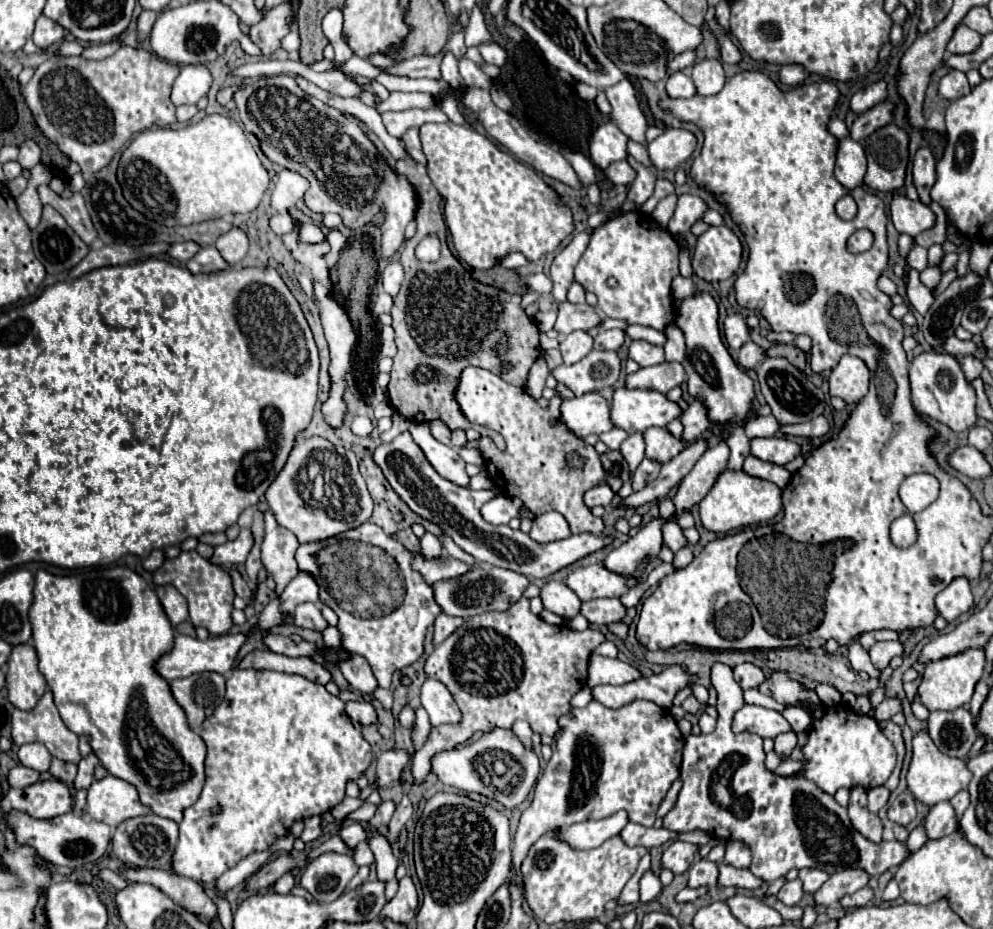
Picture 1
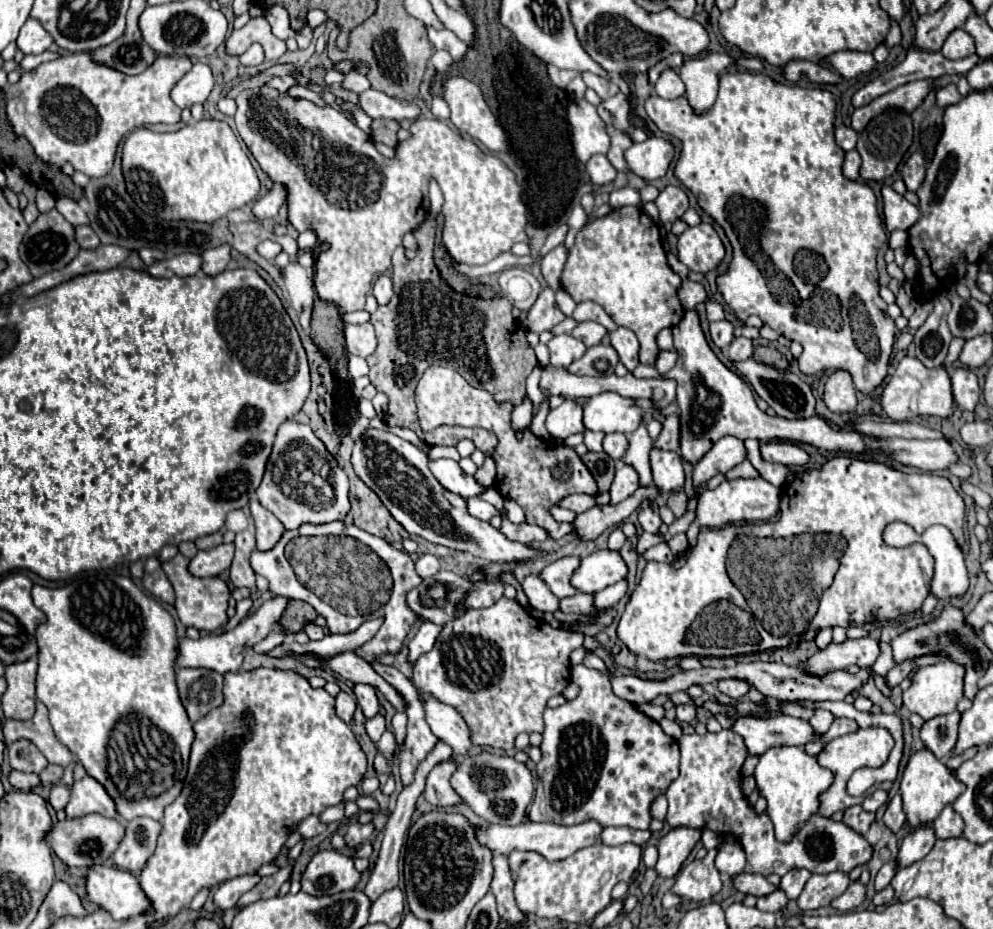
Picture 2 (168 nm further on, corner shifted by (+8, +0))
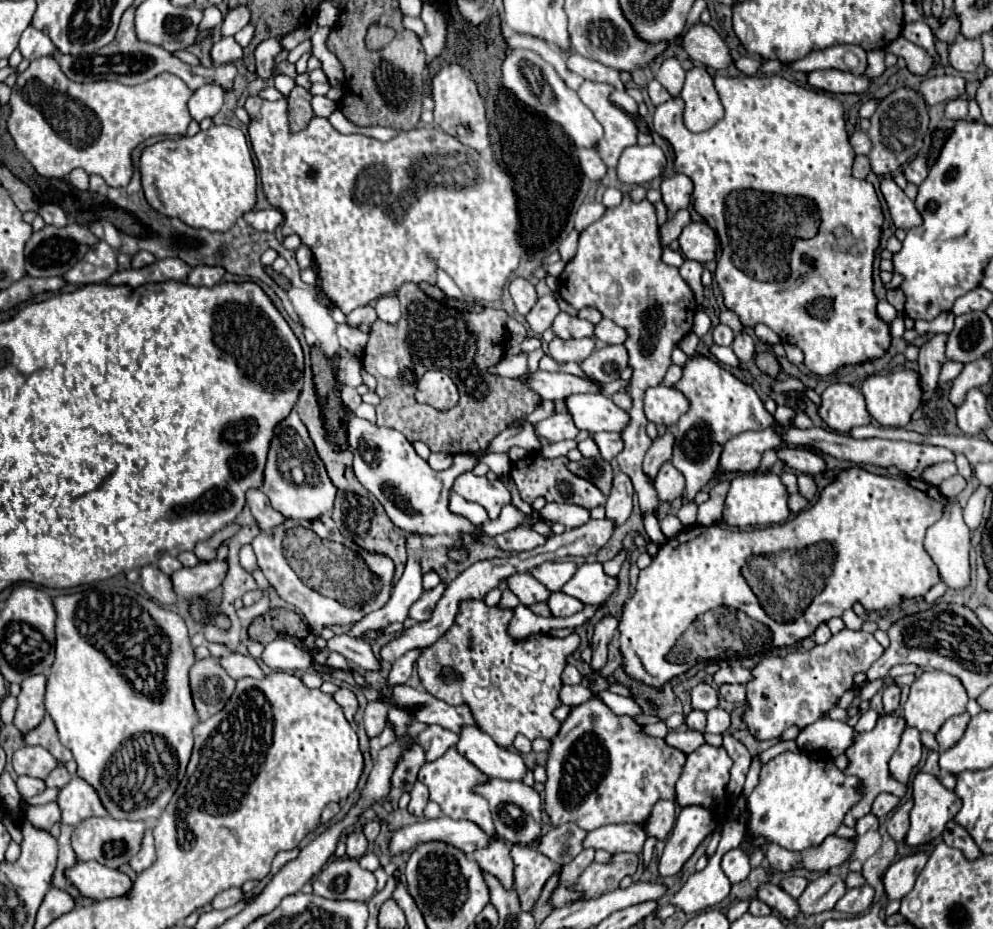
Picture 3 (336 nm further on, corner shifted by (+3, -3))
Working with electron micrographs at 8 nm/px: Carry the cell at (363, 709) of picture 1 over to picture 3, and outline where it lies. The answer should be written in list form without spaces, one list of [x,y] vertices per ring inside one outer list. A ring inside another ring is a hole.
[[[341,687],[333,697],[335,697],[335,701],[343,707],[345,719],[347,719],[349,723],[353,723],[353,715],[357,713],[357,697],[355,697],[355,693],[353,693],[351,689],[347,689],[347,687]]]

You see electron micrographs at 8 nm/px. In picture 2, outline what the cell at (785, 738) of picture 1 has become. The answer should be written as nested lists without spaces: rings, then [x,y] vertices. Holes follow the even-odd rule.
[[[778,746],[764,752],[754,770],[756,788],[762,798],[766,798],[766,814],[774,824],[776,840],[792,842],[796,832],[818,812],[820,794],[832,786],[832,772],[820,768],[816,756],[806,754],[800,746]]]

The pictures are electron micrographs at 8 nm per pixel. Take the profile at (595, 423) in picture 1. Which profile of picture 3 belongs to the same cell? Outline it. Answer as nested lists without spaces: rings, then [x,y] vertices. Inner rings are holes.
[[[557,413],[549,419],[543,419],[535,425],[535,433],[549,439],[549,441],[563,441],[563,439],[575,439],[579,435],[579,429],[573,423],[573,417],[569,413]]]

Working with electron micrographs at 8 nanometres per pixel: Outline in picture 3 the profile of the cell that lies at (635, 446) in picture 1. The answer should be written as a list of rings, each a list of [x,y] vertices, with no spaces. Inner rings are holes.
[[[597,433],[593,439],[605,461],[613,461],[623,451],[623,439],[619,433]]]

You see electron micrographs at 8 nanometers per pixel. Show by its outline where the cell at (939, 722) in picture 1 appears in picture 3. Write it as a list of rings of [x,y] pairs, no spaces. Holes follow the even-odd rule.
[[[963,713],[963,715],[955,715],[943,723],[943,727],[935,735],[937,743],[939,743],[939,753],[947,751],[949,747],[953,747],[963,737],[969,719],[971,719],[969,713]]]

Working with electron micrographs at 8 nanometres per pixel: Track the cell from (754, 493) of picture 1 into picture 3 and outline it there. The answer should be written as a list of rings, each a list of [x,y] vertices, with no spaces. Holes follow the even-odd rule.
[[[765,473],[757,477],[737,477],[731,481],[731,489],[725,499],[725,509],[723,509],[723,523],[731,527],[755,527],[755,525],[773,525],[773,523],[783,523],[789,517],[789,507],[787,507],[787,497],[789,493],[785,491],[779,475],[775,473]]]

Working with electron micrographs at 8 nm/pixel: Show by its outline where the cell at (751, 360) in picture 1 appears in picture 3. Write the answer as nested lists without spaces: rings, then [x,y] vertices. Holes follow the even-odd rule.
[[[739,333],[739,335],[735,335],[735,341],[733,341],[731,349],[733,349],[733,353],[739,357],[741,363],[747,363],[747,361],[751,361],[753,355],[755,355],[755,341],[753,341],[753,337],[747,335],[747,333]]]

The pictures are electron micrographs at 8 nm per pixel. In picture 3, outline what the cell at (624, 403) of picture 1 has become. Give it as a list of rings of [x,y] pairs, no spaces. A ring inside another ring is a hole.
[[[581,393],[567,399],[567,409],[573,415],[573,421],[579,429],[589,431],[591,435],[601,431],[621,433],[629,425],[629,413],[617,407],[607,395]]]

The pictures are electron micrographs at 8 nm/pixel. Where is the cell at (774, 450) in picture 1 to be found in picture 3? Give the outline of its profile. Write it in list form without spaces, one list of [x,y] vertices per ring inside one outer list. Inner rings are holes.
[[[781,447],[777,449],[777,457],[795,473],[817,475],[825,469],[825,461],[817,453],[805,447]]]

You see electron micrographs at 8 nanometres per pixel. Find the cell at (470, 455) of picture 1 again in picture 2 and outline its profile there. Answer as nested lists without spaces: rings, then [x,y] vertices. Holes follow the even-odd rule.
[[[432,446],[428,450],[428,456],[430,460],[438,460],[438,458],[452,458],[452,460],[460,460],[460,454],[456,448],[444,448],[444,446]]]

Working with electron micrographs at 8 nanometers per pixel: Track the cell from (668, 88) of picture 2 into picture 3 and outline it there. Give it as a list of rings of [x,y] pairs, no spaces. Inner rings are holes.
[[[675,57],[665,59],[657,73],[657,81],[669,91],[671,97],[679,97],[681,89],[683,89],[683,81],[685,81],[685,71],[683,71],[681,63]]]

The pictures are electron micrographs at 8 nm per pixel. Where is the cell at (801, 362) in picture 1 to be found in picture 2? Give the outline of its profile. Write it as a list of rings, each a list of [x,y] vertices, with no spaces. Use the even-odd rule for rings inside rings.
[[[758,346],[754,350],[754,356],[752,356],[756,362],[762,362],[762,364],[768,364],[768,366],[774,366],[778,370],[786,370],[788,368],[788,360],[776,350],[776,348],[770,348],[770,346]]]

